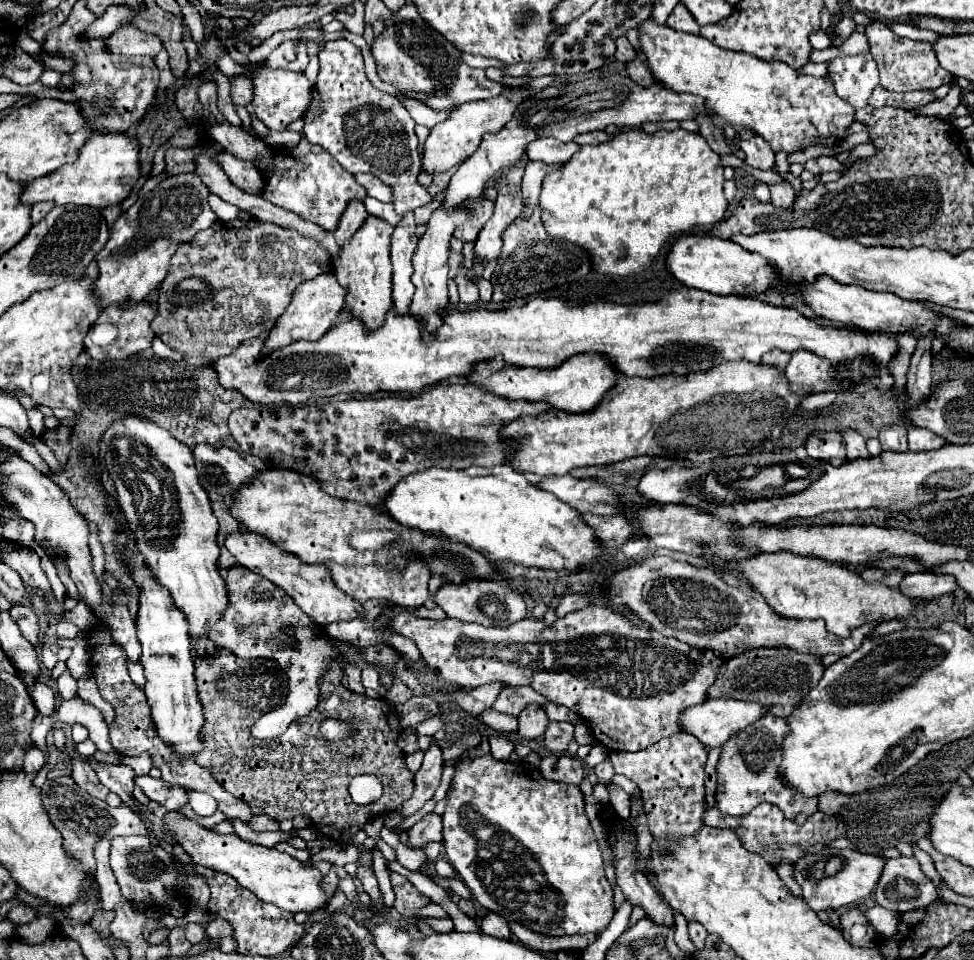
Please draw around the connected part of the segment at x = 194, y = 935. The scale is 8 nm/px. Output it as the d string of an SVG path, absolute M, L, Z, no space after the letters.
M190 924L190 926L186 926L186 938L188 938L192 944L200 944L200 942L206 938L206 932L204 932L202 926Z

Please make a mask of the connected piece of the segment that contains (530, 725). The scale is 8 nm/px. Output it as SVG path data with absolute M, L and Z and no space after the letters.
M528 704L520 714L518 714L518 734L522 738L538 738L546 732L548 728L548 716L542 706L538 704Z

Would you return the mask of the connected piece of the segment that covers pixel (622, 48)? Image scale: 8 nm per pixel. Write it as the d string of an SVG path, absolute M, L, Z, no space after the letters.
M626 36L616 40L616 60L622 64L628 64L630 60L636 58L636 50L632 48L632 44L626 40Z

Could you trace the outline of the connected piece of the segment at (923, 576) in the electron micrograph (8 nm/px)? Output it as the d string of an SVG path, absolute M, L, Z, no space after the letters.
M926 572L906 574L900 582L900 592L912 600L934 600L954 590L954 580L950 580L950 576L930 576Z

